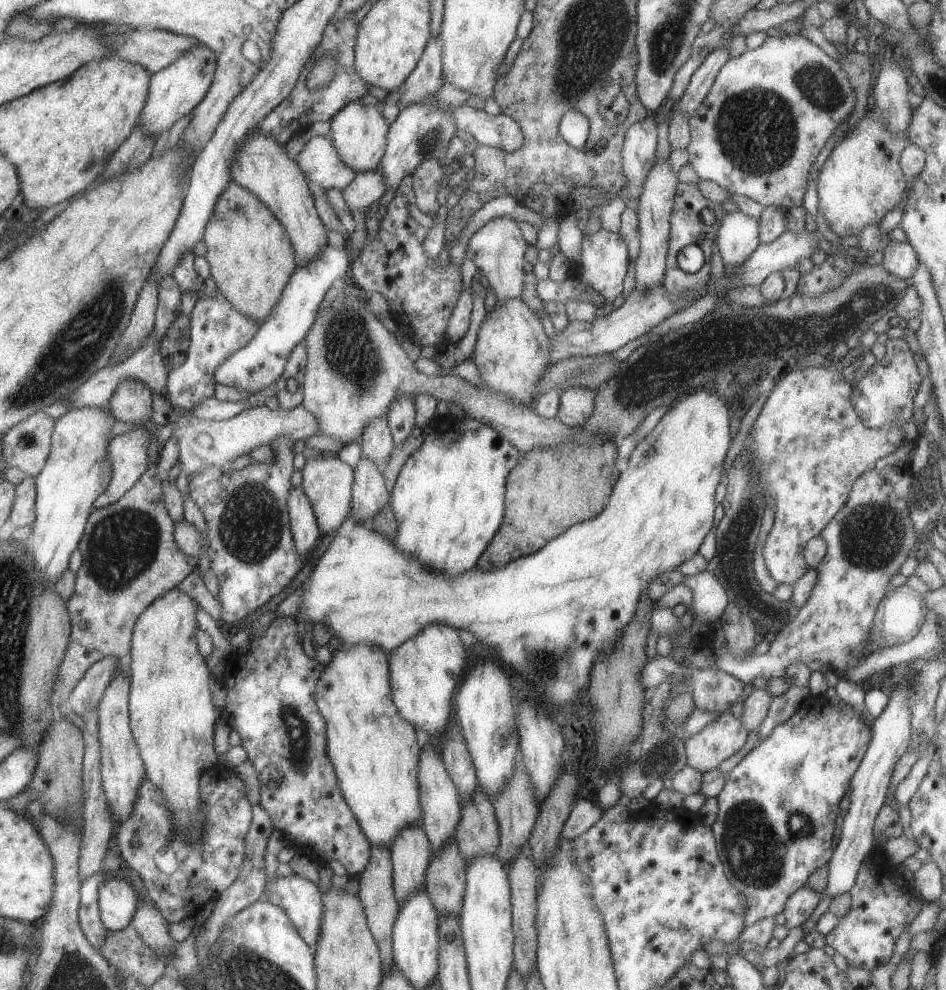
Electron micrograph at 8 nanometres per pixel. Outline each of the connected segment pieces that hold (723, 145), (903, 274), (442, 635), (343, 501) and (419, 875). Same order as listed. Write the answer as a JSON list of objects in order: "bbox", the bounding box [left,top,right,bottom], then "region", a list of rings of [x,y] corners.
[{"bbox":[686,30,855,211],"region":[[[790,30],[787,34],[767,36],[759,48],[746,50],[738,57],[729,57],[729,60],[721,66],[719,72],[715,75],[715,80],[709,92],[707,92],[705,98],[701,100],[701,104],[695,108],[695,112],[691,114],[687,121],[690,130],[690,141],[686,146],[686,151],[688,152],[687,162],[693,167],[695,174],[701,180],[714,182],[717,186],[725,188],[726,192],[731,196],[739,194],[739,196],[750,198],[762,207],[781,206],[785,211],[788,211],[789,208],[802,206],[807,176],[809,176],[809,170],[815,160],[815,156],[819,154],[823,144],[835,134],[839,122],[853,110],[853,104],[855,104],[855,92],[853,92],[851,84],[849,84],[849,78],[841,70],[841,66],[835,59],[829,57],[821,48],[797,31]]]},{"bbox":[881,238,919,280],"region":[[[891,238],[883,246],[881,264],[889,274],[906,280],[915,272],[919,261],[907,241],[899,242]]]},{"bbox":[386,622,467,736],"region":[[[431,622],[415,636],[386,654],[393,704],[403,720],[423,728],[428,736],[439,736],[449,729],[451,698],[465,676],[467,652],[459,642],[457,629]]]},{"bbox":[300,452,353,537],"region":[[[310,452],[303,468],[301,468],[302,483],[300,484],[313,508],[317,526],[321,530],[321,537],[333,533],[337,526],[350,514],[350,492],[353,484],[353,469],[336,455],[329,456],[329,452]]]},{"bbox":[389,822,431,904],"region":[[[422,822],[403,828],[389,848],[392,866],[393,892],[398,904],[413,892],[425,888],[425,870],[431,858],[429,841]]]}]

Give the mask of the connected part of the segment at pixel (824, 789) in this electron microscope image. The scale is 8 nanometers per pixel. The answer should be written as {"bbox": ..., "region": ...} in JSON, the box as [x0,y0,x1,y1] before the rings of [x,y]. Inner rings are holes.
{"bbox":[711,693,871,929],"region":[[[815,693],[813,696],[808,696],[801,704],[797,711],[794,712],[787,720],[778,724],[772,729],[772,732],[759,744],[753,747],[729,772],[721,792],[717,794],[716,801],[718,806],[717,816],[712,823],[711,832],[715,839],[715,848],[717,848],[717,856],[721,860],[721,864],[725,865],[725,878],[727,882],[740,892],[746,899],[747,912],[743,918],[743,929],[751,924],[755,924],[756,920],[761,920],[765,917],[773,917],[779,914],[784,909],[784,904],[787,898],[806,886],[809,875],[817,868],[825,866],[831,858],[833,848],[831,842],[835,838],[835,832],[838,828],[835,826],[835,818],[841,813],[839,810],[839,801],[843,798],[845,791],[848,790],[848,785],[853,776],[853,772],[857,770],[865,750],[867,750],[869,738],[871,736],[870,727],[863,724],[860,715],[855,709],[846,702],[838,702],[835,705],[825,698],[821,693]]]}

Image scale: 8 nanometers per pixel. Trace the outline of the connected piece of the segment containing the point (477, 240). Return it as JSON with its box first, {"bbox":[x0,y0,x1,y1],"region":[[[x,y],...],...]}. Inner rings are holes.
{"bbox":[462,217,529,304],"region":[[[497,217],[490,219],[483,226],[479,225],[472,229],[472,235],[462,250],[462,257],[473,260],[473,264],[483,272],[488,281],[496,302],[503,304],[509,298],[520,298],[521,296],[523,276],[526,274],[523,271],[523,264],[525,264],[523,254],[528,246],[529,244],[521,236],[517,222],[510,218]]]}

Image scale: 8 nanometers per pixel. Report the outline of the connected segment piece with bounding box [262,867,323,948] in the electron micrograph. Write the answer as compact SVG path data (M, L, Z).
M283 867L275 880L266 882L263 888L262 900L281 908L291 921L291 926L295 928L297 934L301 936L305 944L313 948L315 942L319 940L321 916L323 916L323 904L321 904L320 896L317 885Z

